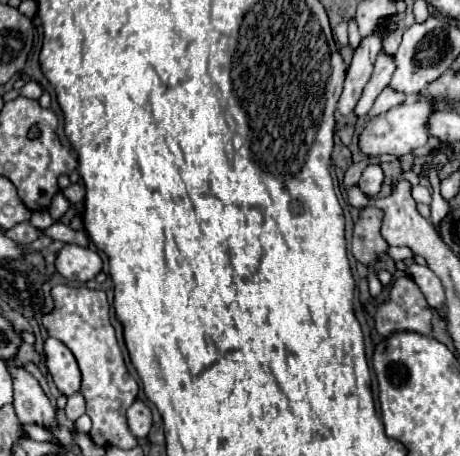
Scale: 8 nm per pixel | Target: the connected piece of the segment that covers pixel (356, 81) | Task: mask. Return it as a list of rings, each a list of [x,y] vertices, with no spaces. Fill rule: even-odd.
[[[375,33],[375,35],[365,37],[365,39],[361,41],[359,49],[355,51],[353,61],[351,61],[351,67],[349,67],[349,71],[347,71],[345,87],[343,87],[339,105],[337,105],[337,111],[339,111],[341,115],[353,113],[353,109],[355,109],[359,97],[361,97],[361,91],[363,91],[365,83],[367,83],[369,77],[371,77],[375,59],[377,59],[377,55],[379,55],[381,37],[383,37],[383,33]]]

